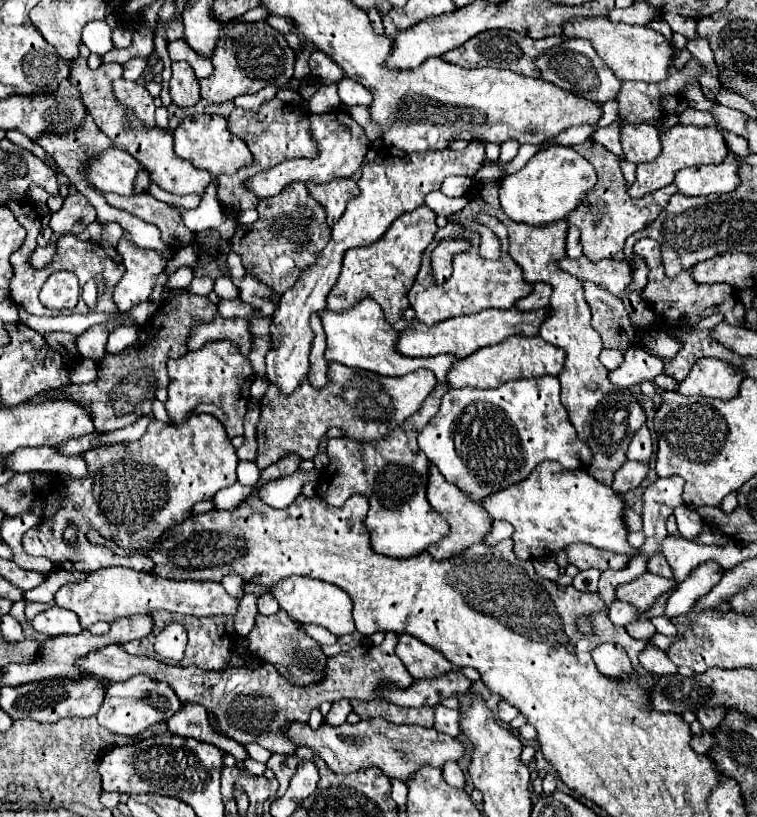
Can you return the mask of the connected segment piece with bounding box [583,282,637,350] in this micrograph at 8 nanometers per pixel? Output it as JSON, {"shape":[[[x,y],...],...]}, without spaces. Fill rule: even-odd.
{"shape":[[[583,282],[585,288],[585,300],[593,314],[593,328],[603,338],[603,348],[613,350],[629,350],[637,344],[637,328],[631,324],[629,312],[625,310],[623,302],[597,288],[593,282]]]}

